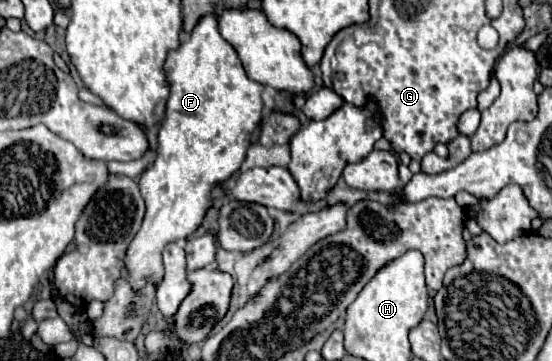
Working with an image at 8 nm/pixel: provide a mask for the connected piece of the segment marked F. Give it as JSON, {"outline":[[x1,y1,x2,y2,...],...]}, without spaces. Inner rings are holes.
{"outline":[[204,16,194,28,188,42,180,44,180,48,168,52,164,62,164,76,170,86,170,96,166,104,166,118,158,132,158,148,156,160,150,168,146,168,140,176,140,192,146,200,146,216,144,222,130,242,122,266,126,270,126,282,138,294,148,282,158,286,164,278,162,268,162,250,166,244,188,238,204,220,206,212,212,208,212,190,226,182,234,172,240,170,246,150,252,144,252,136,262,120,262,84,250,80,244,72,244,66,236,54,236,50,220,36,216,16]]}

